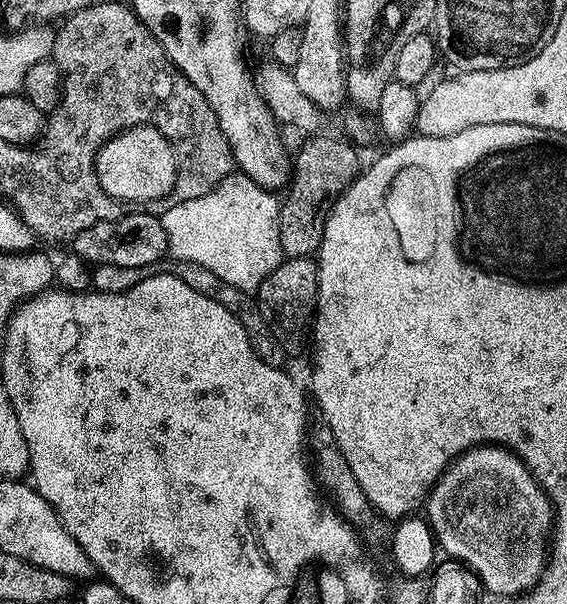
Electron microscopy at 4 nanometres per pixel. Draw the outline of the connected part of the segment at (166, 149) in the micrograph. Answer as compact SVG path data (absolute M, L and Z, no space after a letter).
M134 126L103 143L95 161L95 171L101 188L105 188L105 192L118 202L146 204L149 200L163 198L175 189L180 165L171 141L156 126Z

